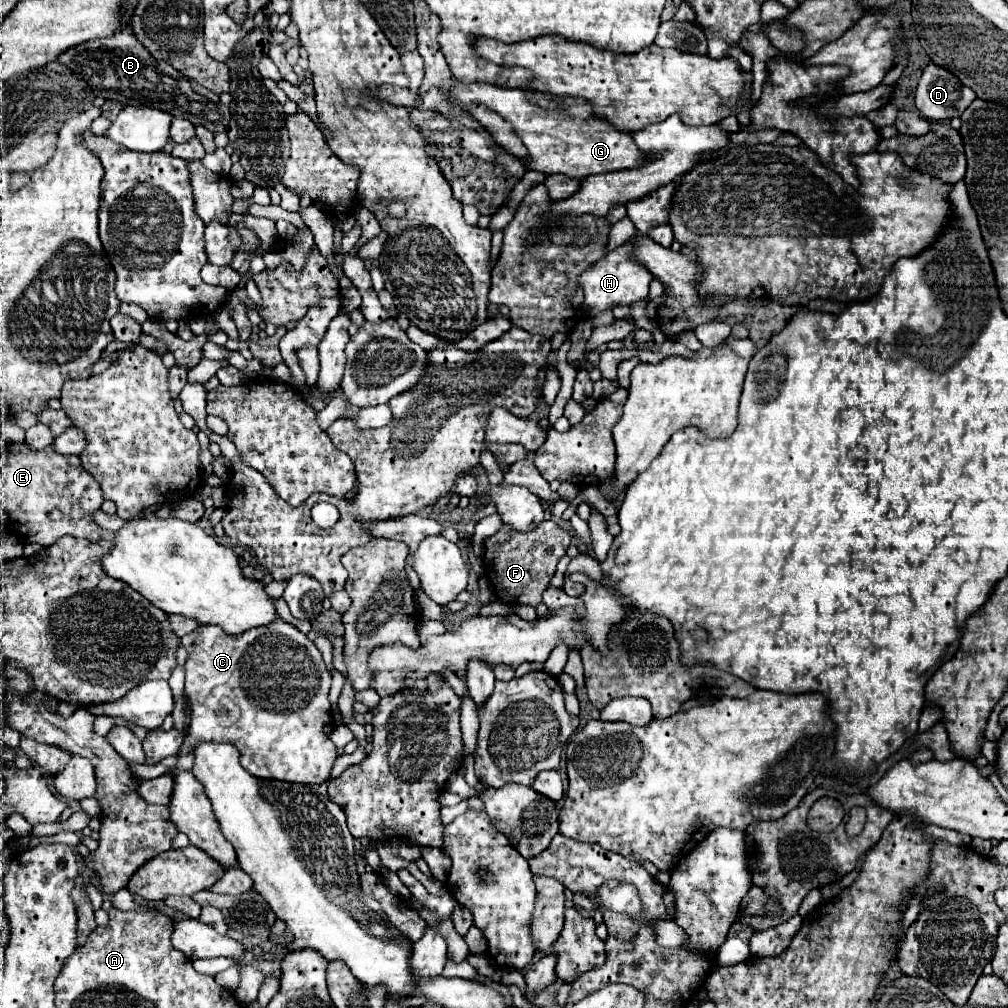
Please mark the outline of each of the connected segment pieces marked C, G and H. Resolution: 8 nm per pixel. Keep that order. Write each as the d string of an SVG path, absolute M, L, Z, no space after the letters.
M281 619L275 621L273 625L245 631L241 637L229 637L223 629L219 629L215 625L199 625L199 629L195 629L193 633L189 633L185 637L181 637L181 645L189 653L189 659L185 663L185 697L187 697L189 707L191 707L191 723L189 723L189 731L185 735L185 741L179 749L179 753L193 753L193 749L201 741L217 741L217 743L223 741L223 743L231 743L239 749L241 767L247 769L247 773L251 773L253 777L277 779L277 781L289 781L289 783L305 783L305 785L307 783L323 783L323 781L329 779L333 761L337 759L337 747L333 745L333 741L329 737L333 727L335 727L333 717L331 717L331 703L327 699L329 687L331 687L331 673L327 671L319 649L315 647L315 643L307 635L303 635L293 625L289 625Z
M455 83L455 87L451 89L451 97L461 109L465 107L465 103L483 103L495 113L499 113L503 119L513 123L515 133L521 137L521 141L529 151L529 161L525 163L527 169L535 169L545 175L561 173L567 177L585 179L589 175L599 175L599 173L637 169L651 157L649 153L639 151L631 133L619 131L613 125L609 125L605 119L597 117L593 113L591 103L583 99L579 99L577 103L575 99L571 99L569 115L563 111L557 111L555 115L553 111L547 111L535 103L529 103L527 95L529 93L525 91L501 89L487 83L471 83L471 85Z
M629 241L605 255L601 261L597 261L589 271L585 271L579 277L579 285L585 291L585 301L583 307L589 315L597 315L601 311L609 311L615 305L629 305L635 301L641 301L649 293L649 283L653 281L653 275L645 265L633 259L633 253L629 249Z

